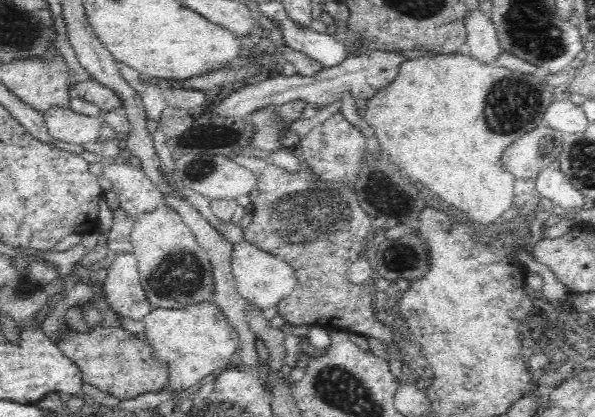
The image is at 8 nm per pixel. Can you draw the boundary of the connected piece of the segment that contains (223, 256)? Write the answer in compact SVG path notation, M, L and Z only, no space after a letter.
M170 193L163 197L162 203L176 209L180 213L183 221L191 228L193 235L197 239L198 245L208 254L212 266L214 302L220 310L223 311L228 323L230 323L239 334L239 358L241 366L247 368L245 370L261 368L262 365L259 362L258 353L254 346L257 336L250 328L250 323L248 323L247 317L245 316L245 307L247 303L245 298L237 291L237 285L231 268L233 244L226 240L226 238L202 216L202 213L196 207L192 206L186 199L182 199L180 195Z

